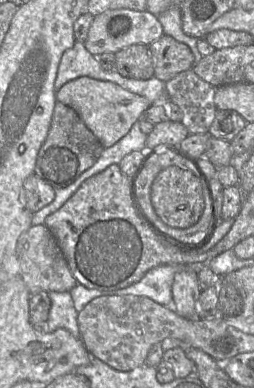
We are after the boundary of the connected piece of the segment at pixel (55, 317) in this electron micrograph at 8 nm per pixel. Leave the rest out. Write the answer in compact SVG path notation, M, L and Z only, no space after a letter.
M69 291L48 292L51 300L51 307L47 319L47 331L41 333L51 333L56 329L63 328L69 331L75 338L80 339L80 330L78 327L78 312Z

